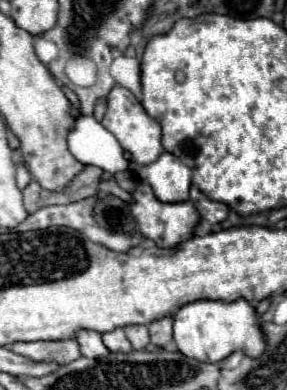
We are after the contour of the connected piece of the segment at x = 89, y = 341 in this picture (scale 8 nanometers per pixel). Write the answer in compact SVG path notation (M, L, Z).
M80 331L76 335L76 341L80 345L80 353L84 357L92 357L92 359L102 359L106 357L110 351L108 347L102 343L102 335L96 331Z

